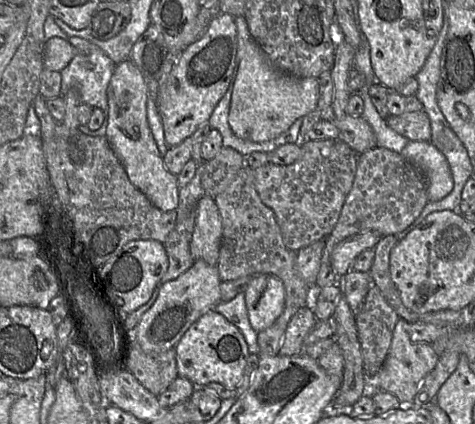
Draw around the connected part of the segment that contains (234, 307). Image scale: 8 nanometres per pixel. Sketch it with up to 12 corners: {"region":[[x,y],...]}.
{"region":[[244,292],[213,310],[241,331],[250,354],[260,354]]}

